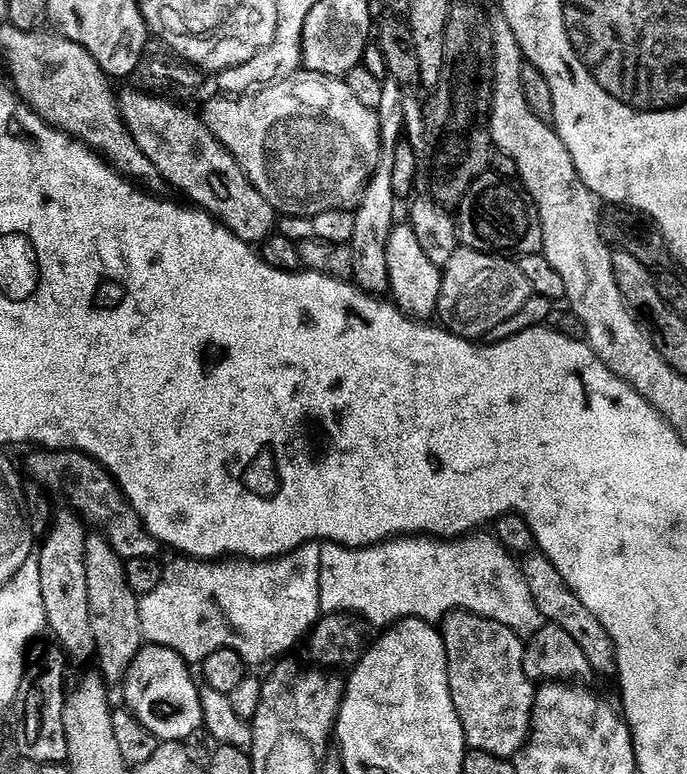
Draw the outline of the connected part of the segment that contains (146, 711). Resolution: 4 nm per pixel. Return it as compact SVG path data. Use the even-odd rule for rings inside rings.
M155 646L143 647L133 664L126 681L128 688L127 707L142 721L148 730L154 730L154 734L161 742L188 742L196 731L205 727L202 692L196 689L196 680L192 677L193 669L187 660L169 648L157 648Z

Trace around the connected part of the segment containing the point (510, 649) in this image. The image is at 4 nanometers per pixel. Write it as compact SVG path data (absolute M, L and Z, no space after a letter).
M488 620L488 678L486 682L451 684L455 708L463 722L464 736L471 751L515 757L532 728L532 707L536 704L533 677L524 669L525 641L514 630Z

